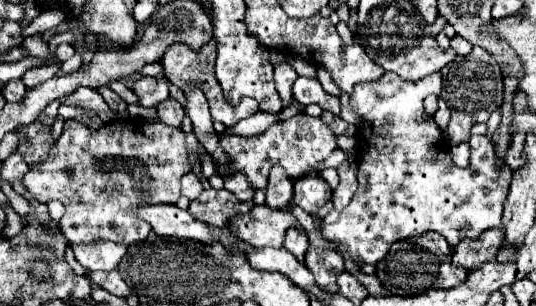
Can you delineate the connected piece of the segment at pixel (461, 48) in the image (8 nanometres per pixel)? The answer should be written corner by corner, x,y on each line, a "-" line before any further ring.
459,34
451,38
451,47
456,50
457,55
461,56
470,54
473,49
473,45

